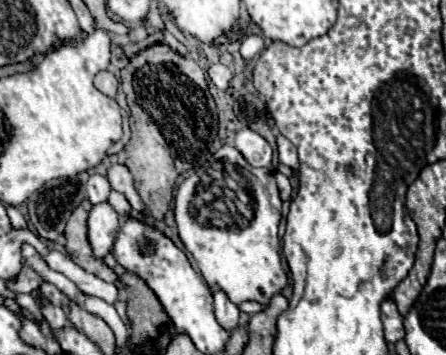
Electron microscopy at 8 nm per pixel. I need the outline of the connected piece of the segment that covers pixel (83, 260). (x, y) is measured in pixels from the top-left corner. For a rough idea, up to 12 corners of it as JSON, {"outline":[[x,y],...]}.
{"outline":[[78,206],[66,226],[66,250],[86,272],[116,282],[86,240],[88,210]]}

